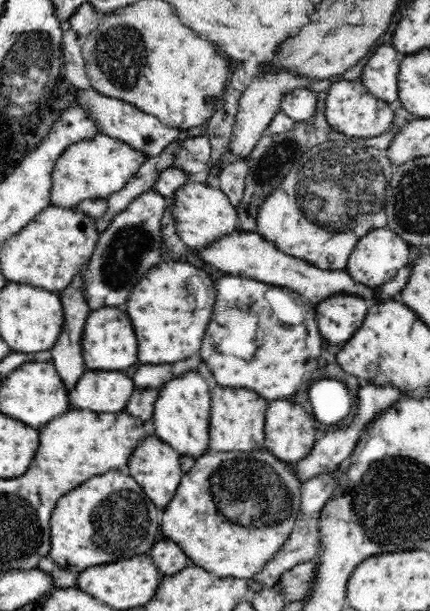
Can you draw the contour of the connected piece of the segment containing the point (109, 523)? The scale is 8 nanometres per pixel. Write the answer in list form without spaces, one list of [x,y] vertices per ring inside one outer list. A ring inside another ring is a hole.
[[[111,469],[90,478],[81,488],[69,492],[69,496],[61,496],[50,518],[51,548],[48,557],[61,570],[71,573],[81,573],[93,566],[127,560],[147,552],[155,544],[155,532],[159,538],[159,524],[164,514],[164,509],[149,500],[141,485],[127,471]]]

